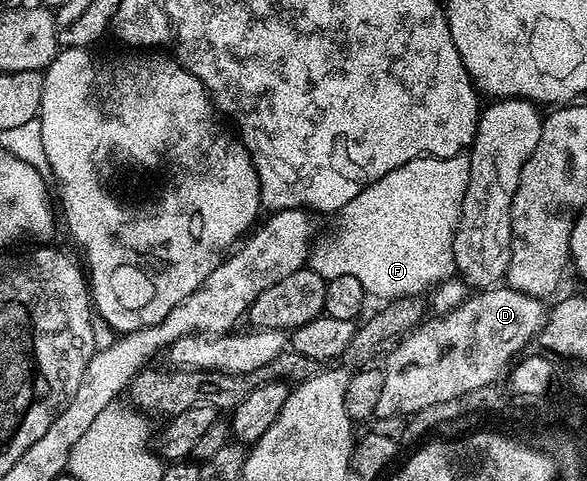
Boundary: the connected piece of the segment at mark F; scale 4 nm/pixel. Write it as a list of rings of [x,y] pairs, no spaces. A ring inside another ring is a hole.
[[[469,152],[457,153],[451,157],[417,157],[408,163],[404,163],[404,167],[396,167],[396,171],[388,171],[388,175],[384,175],[380,179],[371,181],[368,185],[363,185],[361,191],[351,197],[347,205],[343,205],[337,214],[338,226],[334,229],[331,237],[326,237],[322,242],[319,240],[317,244],[310,250],[309,268],[316,271],[316,275],[320,275],[325,281],[332,279],[340,279],[340,275],[352,275],[357,281],[363,285],[364,291],[371,297],[383,297],[383,302],[389,303],[399,297],[417,297],[424,293],[424,289],[429,290],[440,281],[453,278],[456,270],[454,268],[454,236],[458,230],[458,220],[460,219],[460,211],[464,203],[464,191],[468,191],[468,171],[470,170],[470,154]]]

